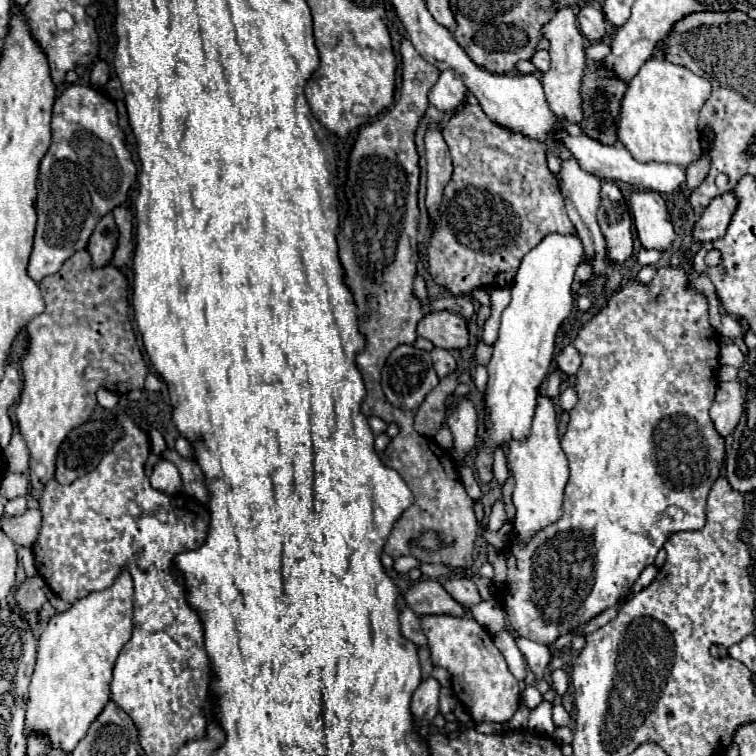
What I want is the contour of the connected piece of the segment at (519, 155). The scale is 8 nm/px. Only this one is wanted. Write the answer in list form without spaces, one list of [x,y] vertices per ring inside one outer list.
[[[464,104],[444,126],[454,172],[438,206],[440,220],[428,244],[428,270],[436,284],[454,296],[466,296],[476,288],[510,288],[520,260],[548,232],[576,232],[564,212],[564,198],[556,176],[546,166],[546,144],[516,136],[494,124],[480,106]]]

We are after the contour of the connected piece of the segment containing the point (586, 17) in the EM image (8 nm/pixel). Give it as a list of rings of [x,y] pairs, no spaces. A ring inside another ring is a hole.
[[[586,4],[580,8],[580,12],[576,14],[578,24],[580,24],[580,32],[582,36],[586,36],[590,42],[598,42],[606,36],[606,20],[602,10],[598,10],[592,4]]]

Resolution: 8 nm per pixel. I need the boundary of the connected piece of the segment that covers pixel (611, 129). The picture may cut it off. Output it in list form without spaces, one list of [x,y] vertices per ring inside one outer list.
[[[586,66],[584,70],[584,134],[600,140],[602,144],[614,144],[616,138],[616,116],[620,100],[628,84],[616,80],[606,68]]]

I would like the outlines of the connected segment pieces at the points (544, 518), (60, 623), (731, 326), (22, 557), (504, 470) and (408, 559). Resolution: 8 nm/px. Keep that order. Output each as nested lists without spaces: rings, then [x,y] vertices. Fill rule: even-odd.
[[[538,394],[536,414],[532,420],[532,430],[526,440],[510,440],[508,444],[508,466],[516,480],[514,506],[516,518],[514,528],[520,536],[520,544],[528,542],[540,528],[556,522],[562,516],[562,496],[568,482],[568,460],[558,438],[558,420],[554,400]]]
[[[122,572],[110,588],[88,594],[68,612],[54,614],[38,638],[38,662],[26,704],[26,730],[46,736],[50,748],[70,754],[110,700],[114,660],[132,636],[132,596],[132,578]]]
[[[724,314],[720,336],[722,336],[722,338],[730,338],[730,340],[738,340],[738,338],[742,336],[742,324],[740,324],[734,316]]]
[[[18,546],[18,560],[20,564],[24,566],[26,570],[26,576],[36,576],[36,566],[34,566],[34,556],[32,556],[32,550],[30,548],[24,548],[24,546]]]
[[[502,448],[494,450],[493,473],[500,484],[503,484],[509,477],[506,456]]]
[[[402,556],[402,558],[398,558],[398,560],[394,562],[394,568],[396,568],[398,572],[410,572],[410,570],[416,568],[416,566],[420,566],[420,562],[418,562],[414,556]]]

